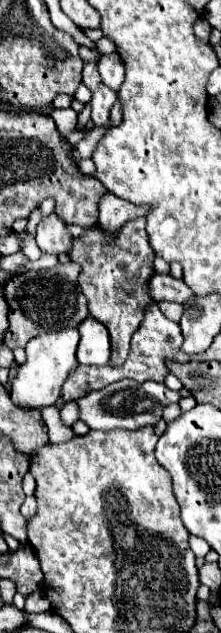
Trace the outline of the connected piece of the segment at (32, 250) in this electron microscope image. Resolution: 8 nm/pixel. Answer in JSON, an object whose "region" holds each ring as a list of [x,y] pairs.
{"region":[[[21,232],[19,234],[19,238],[23,240],[23,244],[21,244],[21,254],[23,256],[27,256],[29,260],[37,260],[39,256],[41,256],[41,250],[39,250],[39,246],[35,244],[35,238],[33,236],[25,236],[27,232]]]}

